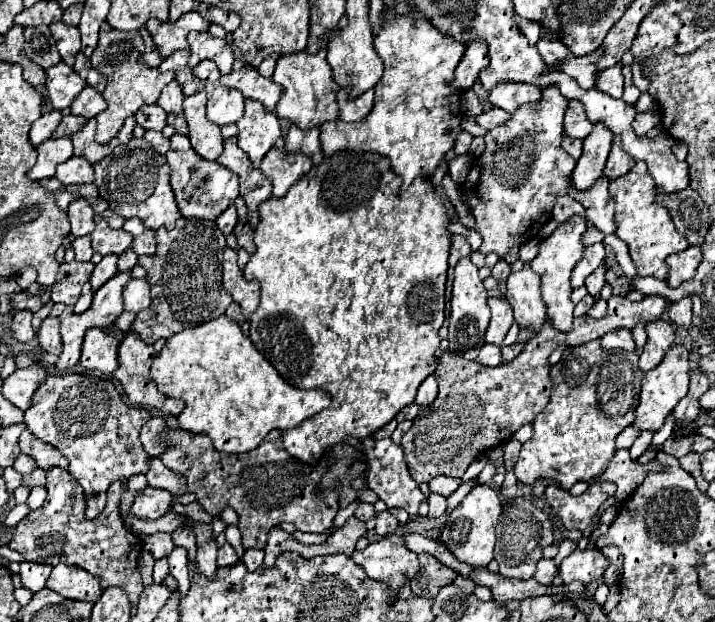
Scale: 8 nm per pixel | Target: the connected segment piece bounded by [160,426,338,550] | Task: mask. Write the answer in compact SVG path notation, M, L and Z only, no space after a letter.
M166 426L162 438L168 442L168 448L160 454L160 460L174 474L186 478L184 490L196 496L204 512L218 514L224 506L232 506L238 512L244 550L264 548L266 534L280 522L292 522L296 530L302 532L322 534L332 526L338 512L336 490L318 490L318 468L292 458L284 450L280 436L280 430L272 430L264 442L250 452L220 454L208 436Z

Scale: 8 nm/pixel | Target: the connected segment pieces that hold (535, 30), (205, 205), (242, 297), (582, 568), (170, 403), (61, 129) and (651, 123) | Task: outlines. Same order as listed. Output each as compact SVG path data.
M514 14L514 22L520 26L520 32L526 36L528 44L536 44L540 40L540 24L534 20L524 20Z
M182 134L170 138L170 150L164 154L170 166L170 186L176 194L178 208L186 218L204 218L216 220L238 196L238 178L228 168L220 166L216 160L206 160L196 154L190 146L190 140Z
M224 248L222 265L223 286L226 288L226 292L234 298L234 302L240 304L242 314L248 320L250 314L258 306L260 286L258 286L258 282L248 282L242 276L242 270L236 264L236 252L232 248Z
M574 550L562 560L560 578L564 584L590 584L604 574L608 564L608 558L600 550Z
M128 330L118 346L118 368L114 372L114 378L120 380L120 384L124 386L124 392L128 396L128 400L136 406L144 406L144 408L156 408L164 414L178 414L184 408L184 402L176 400L176 398L168 398L164 394L160 394L154 386L154 382L150 382L150 364L154 358L156 350L152 344L146 344L134 330Z
M68 114L68 116L64 116L64 118L62 118L62 122L58 124L58 128L54 130L52 138L60 138L60 136L70 136L70 134L74 134L76 130L80 130L80 128L84 126L84 122L86 122L84 118Z
M642 112L642 114L636 114L634 121L632 122L632 128L636 132L636 136L646 136L648 130L652 130L654 126L658 124L658 116L652 114L652 112Z

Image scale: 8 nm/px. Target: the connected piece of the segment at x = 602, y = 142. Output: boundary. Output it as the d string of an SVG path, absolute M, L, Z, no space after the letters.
M596 122L592 132L584 138L584 152L572 172L572 184L578 190L590 188L602 176L612 146L612 138L614 134L606 128L604 122Z

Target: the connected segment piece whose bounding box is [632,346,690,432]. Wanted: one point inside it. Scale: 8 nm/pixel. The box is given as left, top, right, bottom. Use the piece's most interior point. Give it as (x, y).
(662, 387)

